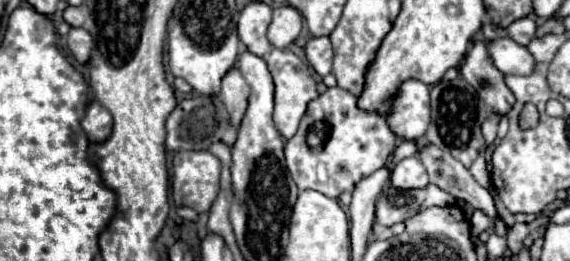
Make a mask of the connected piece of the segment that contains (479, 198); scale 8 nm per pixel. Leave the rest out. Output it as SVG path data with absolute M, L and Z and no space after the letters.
M432 144L420 150L420 160L426 166L432 184L446 190L454 198L464 198L470 206L482 210L488 218L494 220L494 232L498 236L508 234L508 226L498 214L492 194L472 178L472 174L462 162Z

